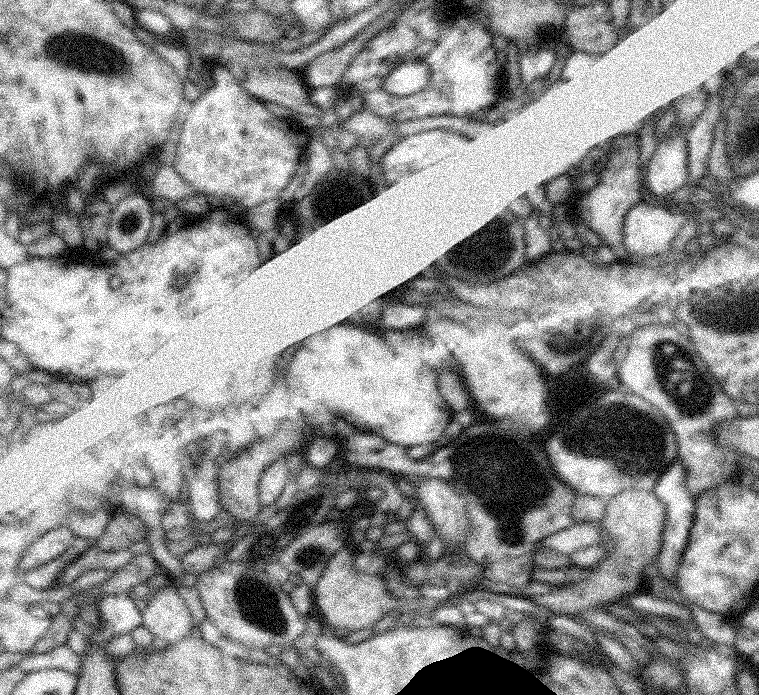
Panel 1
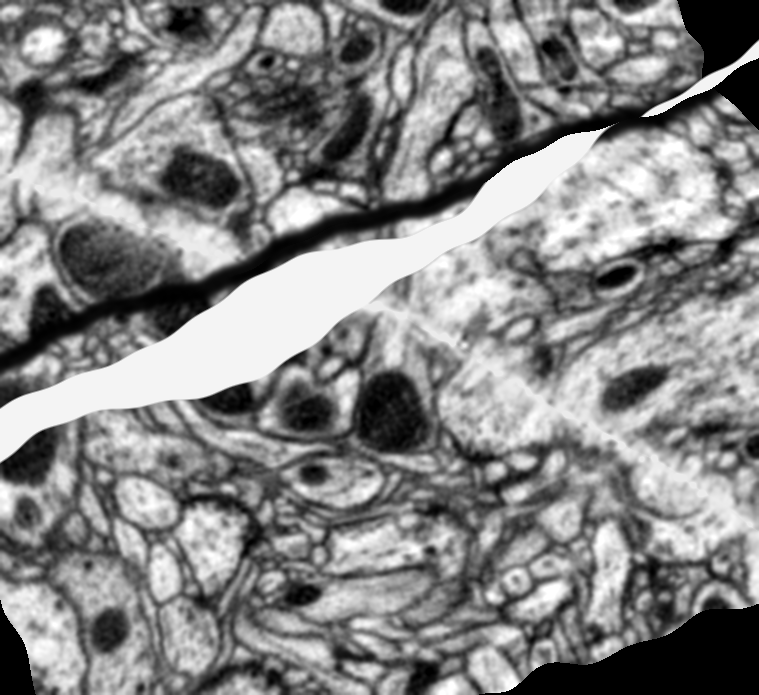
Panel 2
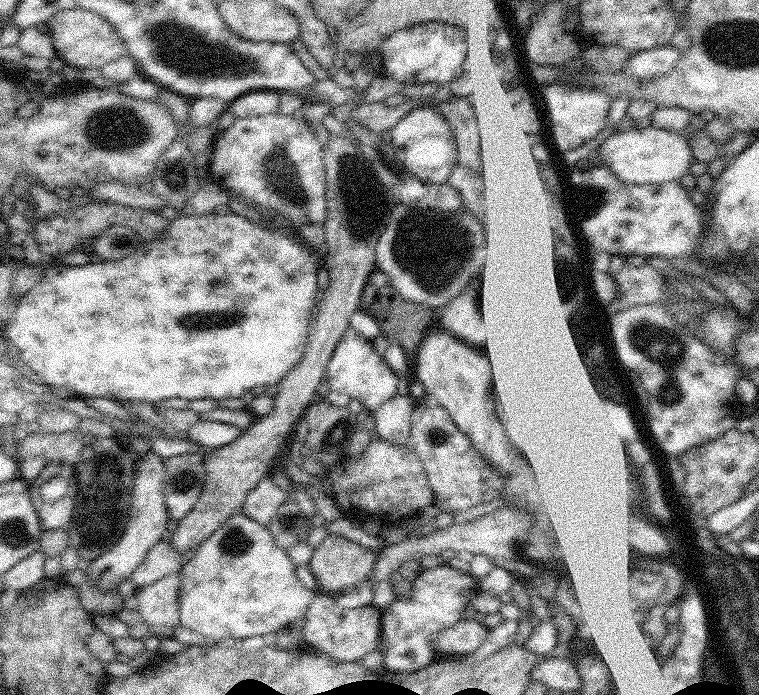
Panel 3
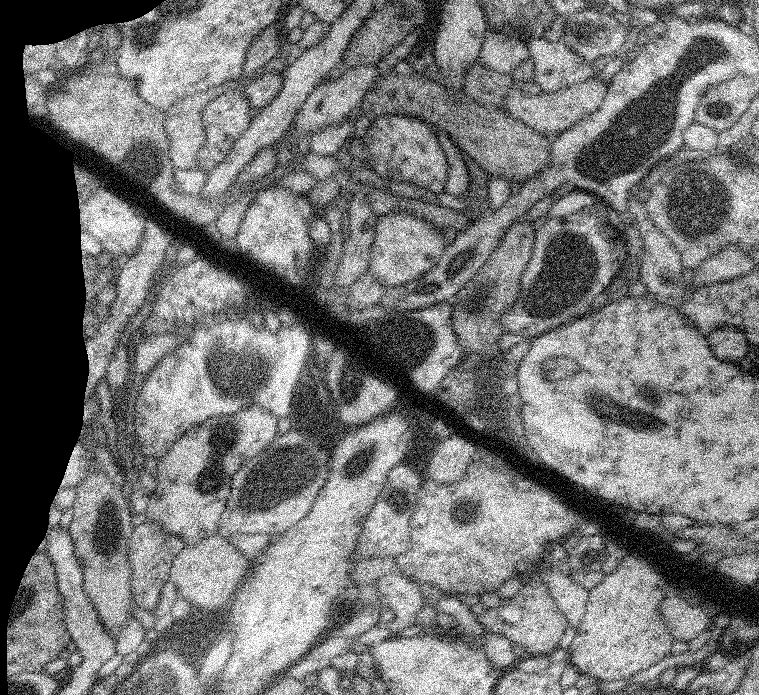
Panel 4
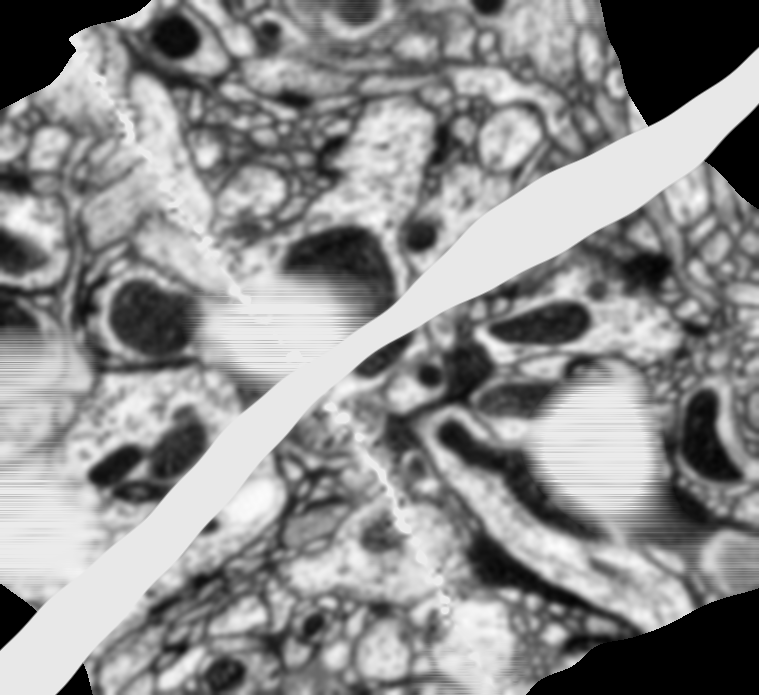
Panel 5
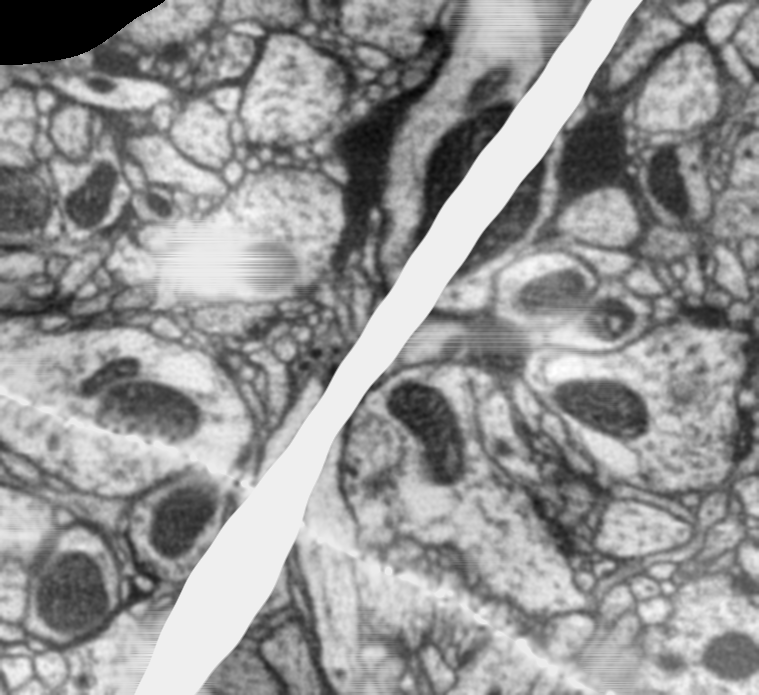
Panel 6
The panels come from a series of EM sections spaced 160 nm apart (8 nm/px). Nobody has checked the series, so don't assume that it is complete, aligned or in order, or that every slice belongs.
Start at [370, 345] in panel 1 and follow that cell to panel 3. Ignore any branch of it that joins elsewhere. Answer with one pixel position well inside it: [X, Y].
[355, 366]

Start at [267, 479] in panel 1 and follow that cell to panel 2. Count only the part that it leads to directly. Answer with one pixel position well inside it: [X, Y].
[400, 85]

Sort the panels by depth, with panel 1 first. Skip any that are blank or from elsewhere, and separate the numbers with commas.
1, 2, 3, 4, 5, 6

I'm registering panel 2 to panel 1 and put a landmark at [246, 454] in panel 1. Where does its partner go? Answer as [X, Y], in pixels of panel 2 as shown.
[446, 116]

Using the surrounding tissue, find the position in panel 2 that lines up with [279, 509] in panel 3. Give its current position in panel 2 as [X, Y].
[382, 58]

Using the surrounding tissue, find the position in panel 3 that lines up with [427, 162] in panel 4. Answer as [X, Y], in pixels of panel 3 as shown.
[411, 60]

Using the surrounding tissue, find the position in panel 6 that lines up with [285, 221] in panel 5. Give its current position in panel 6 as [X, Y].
[401, 535]

